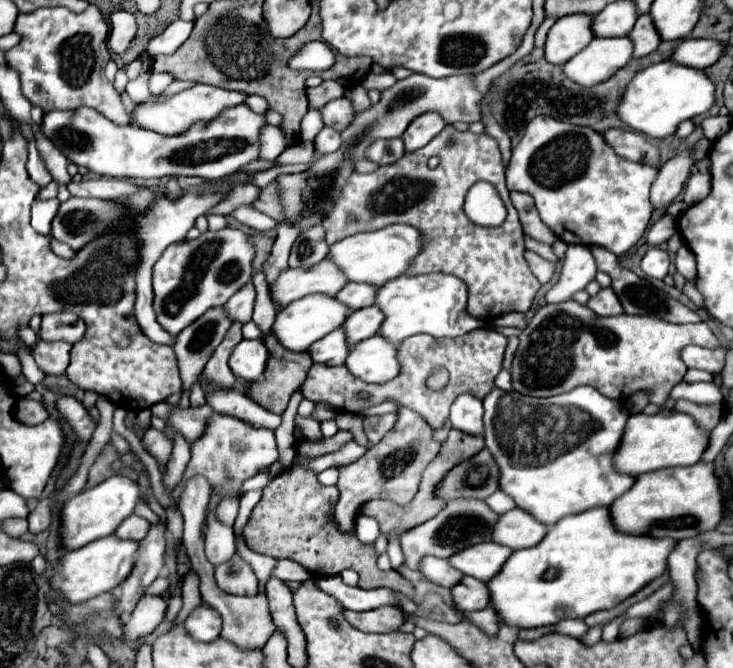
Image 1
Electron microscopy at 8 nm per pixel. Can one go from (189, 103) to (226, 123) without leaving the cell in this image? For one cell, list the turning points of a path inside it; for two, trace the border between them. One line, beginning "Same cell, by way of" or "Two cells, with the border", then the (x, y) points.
Two cells, with the border (137, 125), (144, 129), (155, 131), (160, 135), (178, 136), (186, 133), (196, 123), (216, 120), (225, 110), (246, 104)

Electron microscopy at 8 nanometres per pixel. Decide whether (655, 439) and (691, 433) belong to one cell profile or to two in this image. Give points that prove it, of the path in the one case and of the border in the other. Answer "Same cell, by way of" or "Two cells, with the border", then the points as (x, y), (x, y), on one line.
Same cell, by way of (671, 436)

